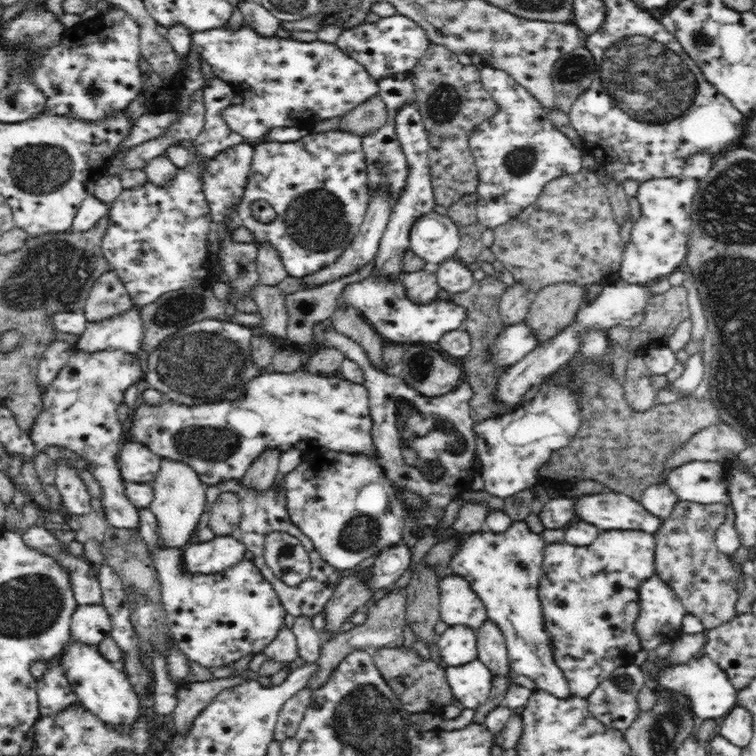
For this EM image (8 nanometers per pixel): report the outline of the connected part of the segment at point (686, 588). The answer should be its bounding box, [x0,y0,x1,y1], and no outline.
[653,500,742,630]

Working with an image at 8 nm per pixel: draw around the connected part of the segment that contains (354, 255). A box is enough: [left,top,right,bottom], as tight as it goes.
[299,189,393,289]

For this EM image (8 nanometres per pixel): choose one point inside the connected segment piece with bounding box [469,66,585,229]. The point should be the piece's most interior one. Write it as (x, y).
(518, 151)

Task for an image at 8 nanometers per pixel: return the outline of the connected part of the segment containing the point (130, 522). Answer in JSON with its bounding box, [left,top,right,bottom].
[29,349,145,529]

